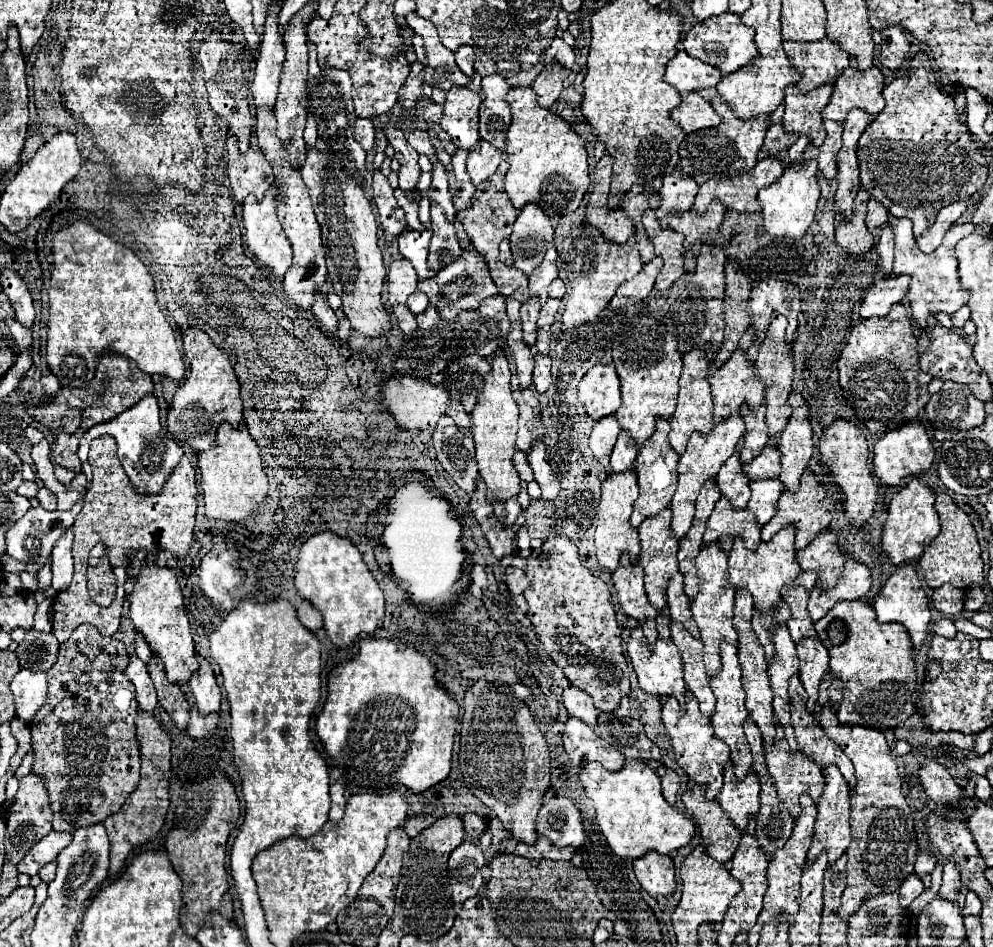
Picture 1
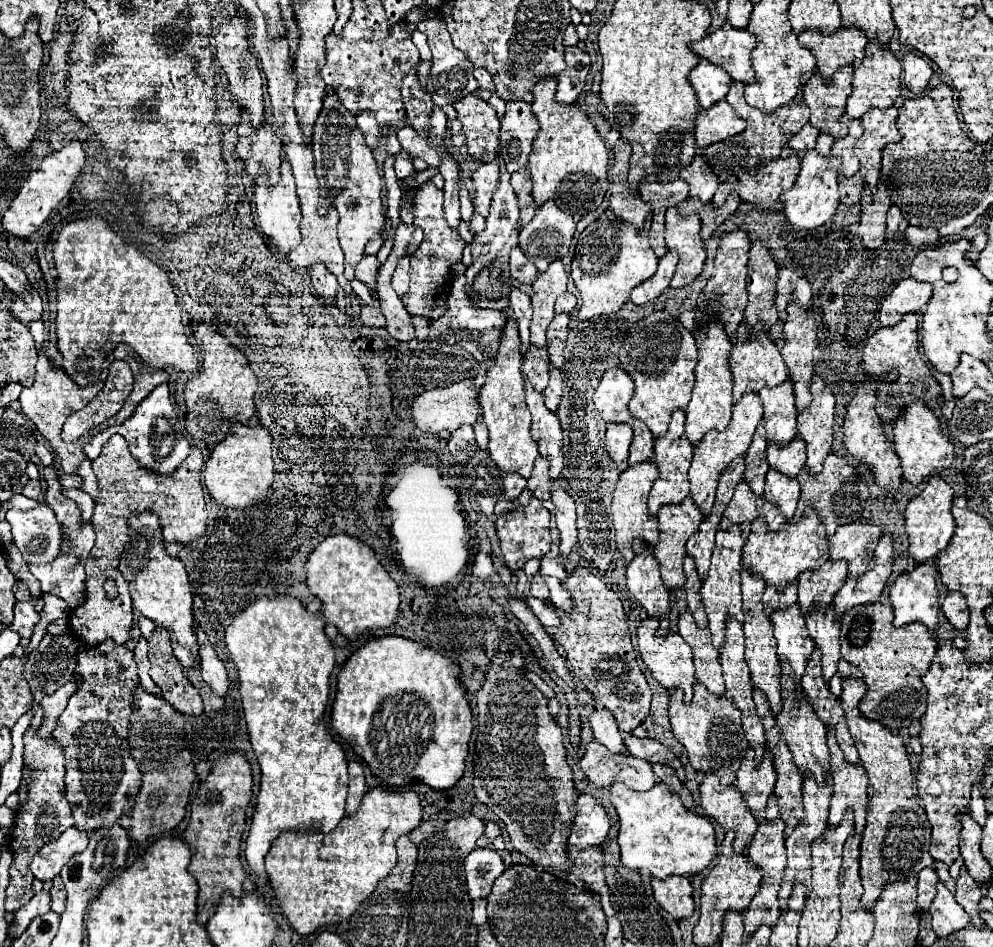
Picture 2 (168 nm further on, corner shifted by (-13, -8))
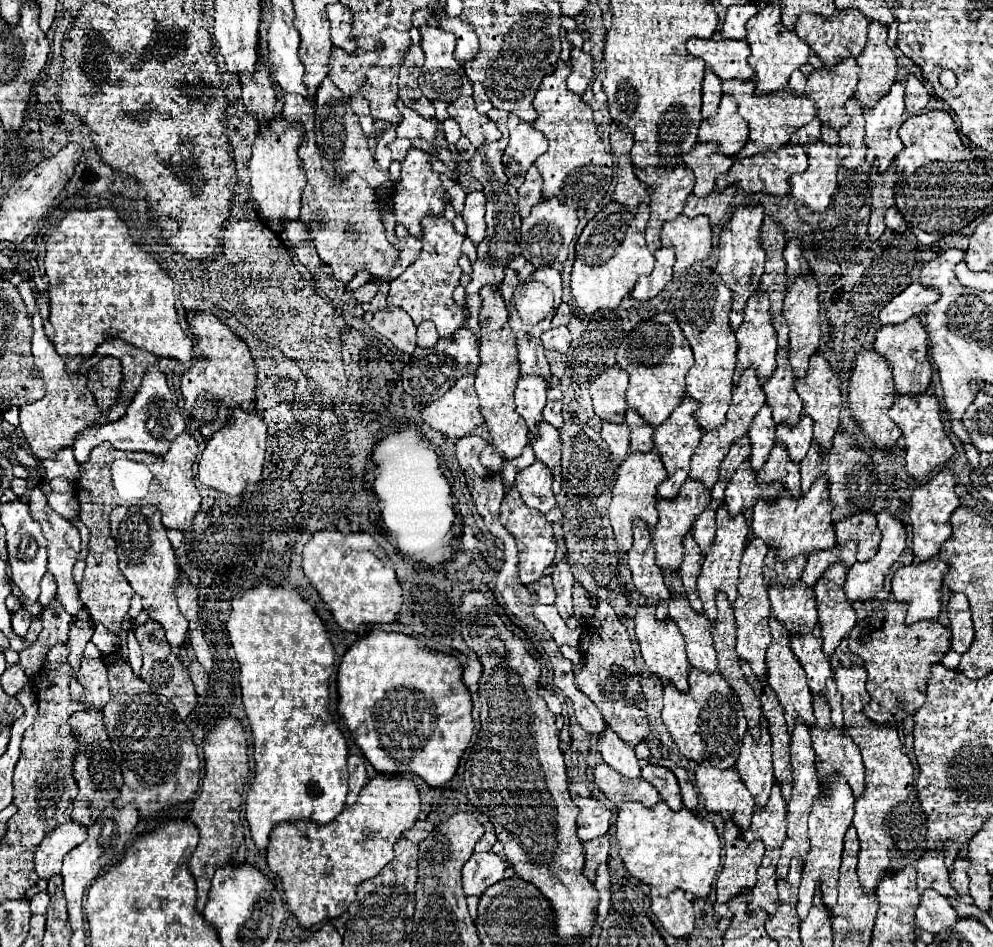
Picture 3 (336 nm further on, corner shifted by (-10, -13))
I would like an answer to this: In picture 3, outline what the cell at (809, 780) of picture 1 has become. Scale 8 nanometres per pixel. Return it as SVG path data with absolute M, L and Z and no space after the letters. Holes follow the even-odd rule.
M776 617L770 619L770 629L772 629L772 643L766 651L766 665L768 665L768 683L772 685L772 689L776 691L780 705L784 707L784 715L786 715L786 725L792 731L792 727L796 725L796 719L802 719L808 727L812 725L814 719L814 711L812 711L812 695L806 683L806 675L802 665L796 661L796 655L790 649L790 637L788 631L784 631L784 625L780 621L776 621Z

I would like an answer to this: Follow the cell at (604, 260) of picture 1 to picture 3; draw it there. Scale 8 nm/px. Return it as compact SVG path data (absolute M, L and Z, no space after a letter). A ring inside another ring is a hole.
M610 201L584 227L576 243L576 261L572 269L572 297L586 313L598 309L616 309L620 301L632 291L640 275L650 275L654 255L646 249L644 229L636 225L636 217L620 203Z

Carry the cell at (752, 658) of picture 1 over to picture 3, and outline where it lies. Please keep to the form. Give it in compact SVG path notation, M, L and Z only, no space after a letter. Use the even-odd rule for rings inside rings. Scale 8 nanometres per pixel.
M752 539L742 555L740 561L740 583L738 583L738 599L732 603L734 615L736 615L736 651L742 659L746 659L752 667L752 671L760 677L766 677L766 649L772 641L768 617L770 617L770 601L766 593L766 583L762 575L764 567L764 557L768 553L768 547L762 539Z

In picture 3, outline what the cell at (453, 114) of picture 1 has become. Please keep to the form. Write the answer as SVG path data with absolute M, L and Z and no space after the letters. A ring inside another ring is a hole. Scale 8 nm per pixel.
M458 97L448 105L448 113L460 125L462 135L468 137L474 147L498 141L502 137L496 123L476 111L472 97Z

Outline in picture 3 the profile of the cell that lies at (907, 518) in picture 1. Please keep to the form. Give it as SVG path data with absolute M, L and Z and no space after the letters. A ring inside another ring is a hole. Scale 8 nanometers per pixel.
M942 469L936 477L932 477L924 485L918 485L912 493L912 507L910 507L910 517L912 517L912 527L914 527L912 543L914 543L914 557L918 557L920 561L936 557L942 543L952 533L950 515L960 505L960 499L956 495L954 487L956 487L954 473L950 469Z

